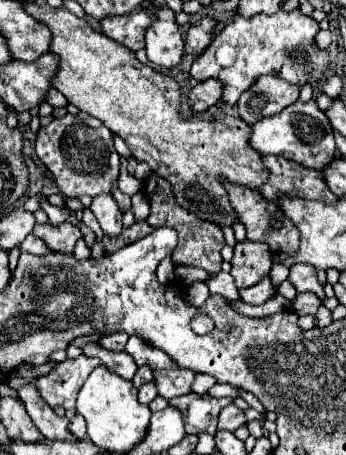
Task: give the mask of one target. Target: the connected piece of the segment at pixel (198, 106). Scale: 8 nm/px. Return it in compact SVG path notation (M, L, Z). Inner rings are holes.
M218 78L204 80L198 86L194 86L192 92L190 92L192 108L202 112L202 110L218 104L222 100L222 94L224 94L224 90L222 90L222 82Z

